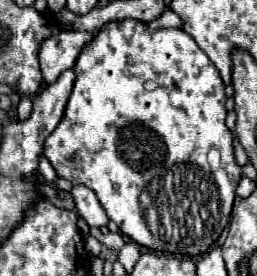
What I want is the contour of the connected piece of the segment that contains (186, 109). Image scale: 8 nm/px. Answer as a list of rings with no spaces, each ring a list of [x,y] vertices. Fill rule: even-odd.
[[[111,20],[107,22],[89,44],[85,44],[85,48],[81,50],[75,66],[75,86],[71,92],[71,98],[67,102],[67,110],[63,120],[59,122],[59,126],[55,128],[55,132],[45,140],[45,158],[53,164],[55,172],[73,182],[75,186],[87,186],[89,190],[95,192],[95,196],[99,198],[105,214],[109,216],[109,220],[113,220],[119,230],[129,236],[131,240],[135,240],[137,244],[151,248],[151,250],[159,250],[159,252],[169,252],[169,254],[181,254],[181,256],[197,256],[207,252],[217,238],[221,236],[223,228],[229,222],[231,216],[231,208],[233,208],[233,200],[235,200],[235,186],[241,178],[241,168],[235,162],[233,156],[233,136],[229,132],[229,128],[225,126],[225,84],[221,80],[221,74],[217,72],[217,68],[213,66],[213,62],[207,58],[207,54],[195,44],[195,40],[183,32],[183,30],[175,30],[175,28],[159,28],[159,30],[151,30],[147,24],[141,24],[141,20]],[[145,84],[161,84],[157,90],[147,90]],[[215,146],[221,154],[221,162],[219,166],[213,170],[209,160],[207,160],[207,152],[209,148]]]

